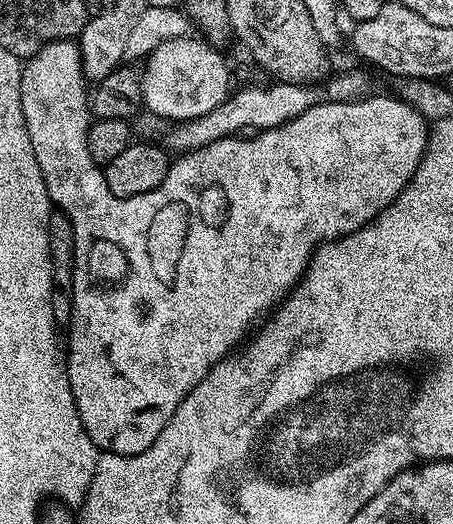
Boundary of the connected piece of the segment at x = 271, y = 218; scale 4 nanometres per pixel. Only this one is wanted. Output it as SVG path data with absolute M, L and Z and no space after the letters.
M72 40L53 41L52 44L43 46L34 57L24 62L21 70L21 106L23 119L27 123L27 135L35 151L35 163L39 163L39 171L49 186L50 202L69 216L73 228L73 315L68 326L69 345L67 341L65 373L70 379L79 419L98 450L130 457L147 451L147 447L151 447L151 443L159 439L159 431L163 431L163 427L175 415L179 403L183 403L185 396L246 340L247 334L258 324L257 316L276 309L292 293L309 268L309 260L313 258L313 252L317 248L327 241L338 241L341 237L359 231L370 221L374 221L407 188L425 154L430 126L422 113L415 111L415 107L411 107L397 95L369 95L355 101L325 99L303 111L303 115L299 115L294 121L280 125L277 129L266 129L256 135L224 137L215 143L207 143L207 147L196 149L193 153L180 154L170 164L163 183L159 183L155 191L147 191L134 197L116 197L111 195L105 185L104 168L93 162L87 147L91 124L91 93L85 88L87 82L81 69L81 50Z

